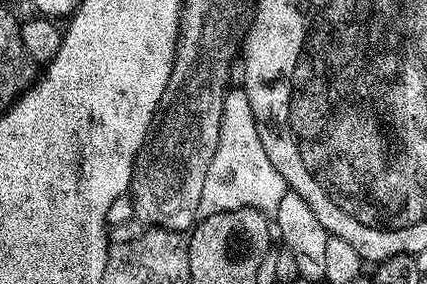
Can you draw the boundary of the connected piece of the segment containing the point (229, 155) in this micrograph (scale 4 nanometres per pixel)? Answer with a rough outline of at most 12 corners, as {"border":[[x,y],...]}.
{"border":[[228,88],[199,217],[273,215],[288,191],[247,90]]}

